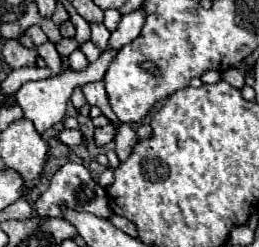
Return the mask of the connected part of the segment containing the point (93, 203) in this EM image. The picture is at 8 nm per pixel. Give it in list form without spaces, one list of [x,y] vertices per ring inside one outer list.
[[[66,163],[50,181],[50,187],[46,193],[40,195],[40,199],[34,201],[34,211],[32,211],[32,217],[38,219],[38,217],[62,217],[60,213],[60,205],[66,203],[70,207],[74,207],[76,211],[88,211],[88,213],[94,213],[96,217],[110,217],[112,211],[108,207],[108,199],[106,199],[106,191],[92,181],[88,169],[80,163]]]

